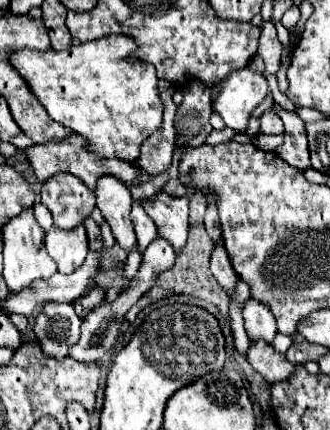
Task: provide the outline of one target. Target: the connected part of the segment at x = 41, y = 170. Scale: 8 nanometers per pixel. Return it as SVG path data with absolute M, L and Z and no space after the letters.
M71 135L63 141L41 143L41 145L35 145L31 149L27 149L25 153L27 153L27 157L33 165L33 171L37 173L37 177L41 181L47 181L57 173L71 173L71 175L79 177L91 191L95 191L97 189L97 179L101 179L101 175L113 175L113 177L121 179L127 187L133 185L141 177L141 169L135 163L125 163L121 159L105 159L105 157L93 155L93 151L89 151L85 147L85 139L81 139L81 135Z

